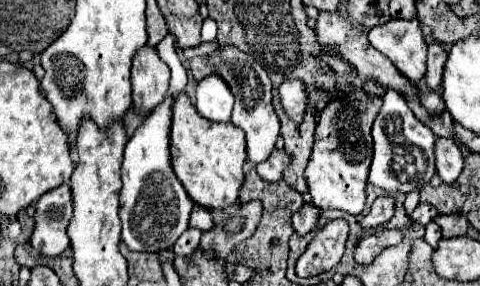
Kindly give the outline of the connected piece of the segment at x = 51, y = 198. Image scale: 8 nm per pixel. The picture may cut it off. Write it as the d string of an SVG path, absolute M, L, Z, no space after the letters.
M60 185L44 193L36 203L34 233L30 245L46 257L58 257L70 247L66 227L72 215L72 193L68 185Z

